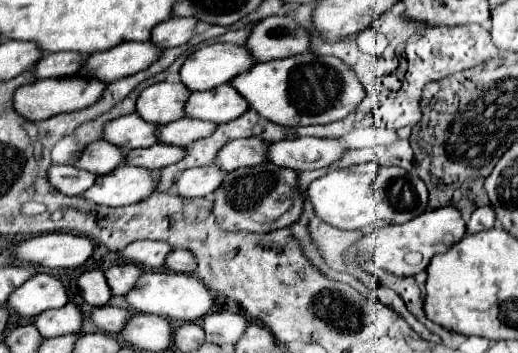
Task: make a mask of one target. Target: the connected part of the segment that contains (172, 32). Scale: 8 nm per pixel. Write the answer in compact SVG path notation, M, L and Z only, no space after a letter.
M169 18L167 22L159 22L151 32L151 42L159 44L159 48L173 48L187 44L195 36L197 20L193 18Z

